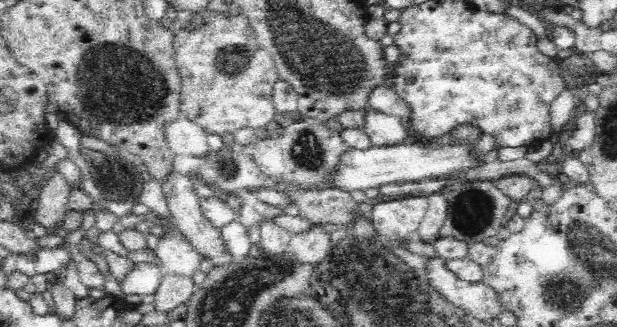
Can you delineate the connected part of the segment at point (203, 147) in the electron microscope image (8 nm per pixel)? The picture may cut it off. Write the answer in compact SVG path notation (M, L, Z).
M189 119L173 121L165 127L167 142L175 155L181 157L207 157L211 152L208 142L208 133Z

